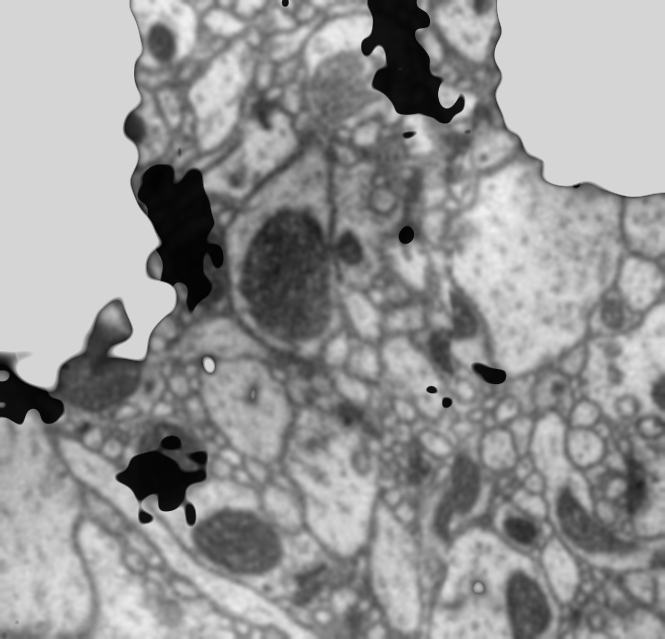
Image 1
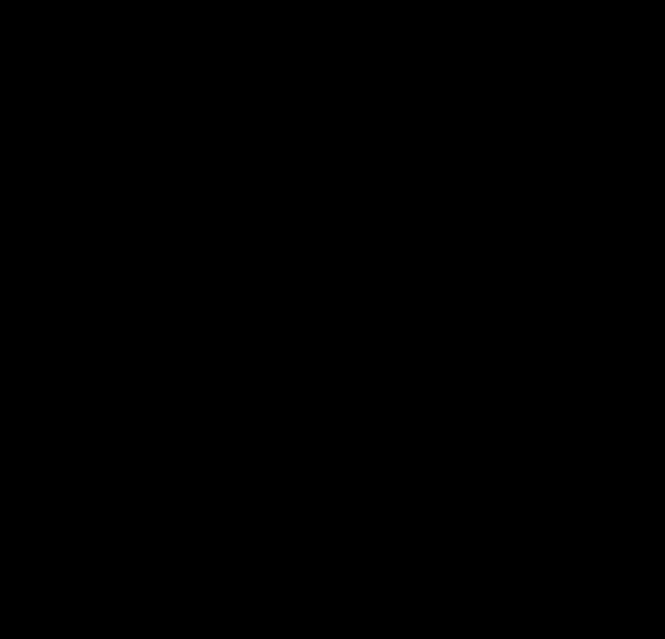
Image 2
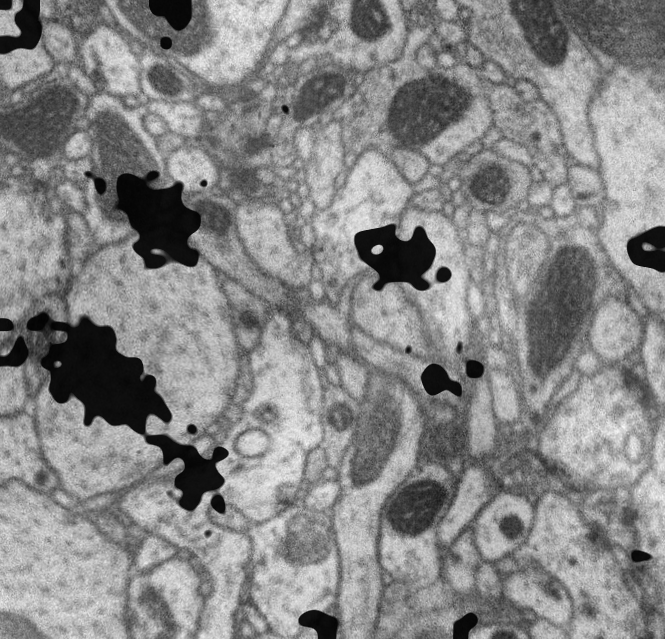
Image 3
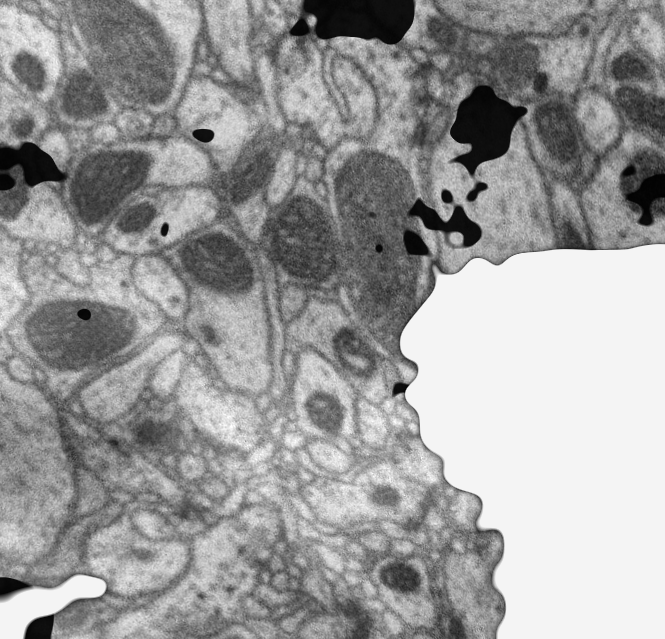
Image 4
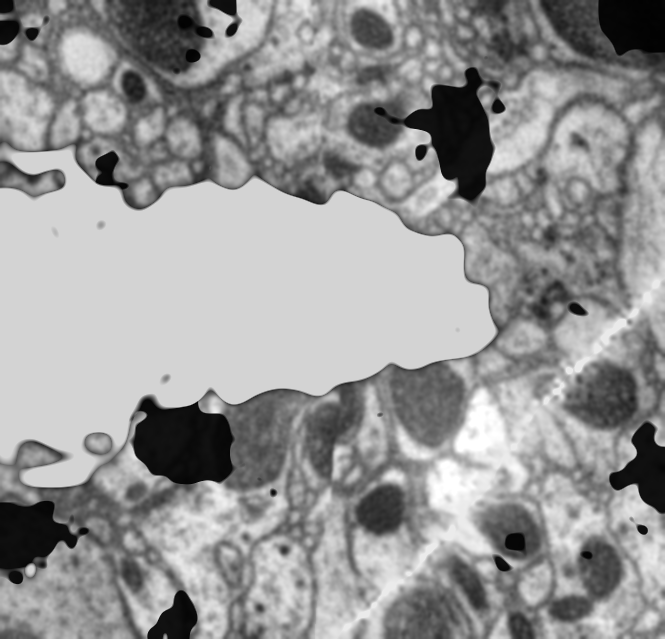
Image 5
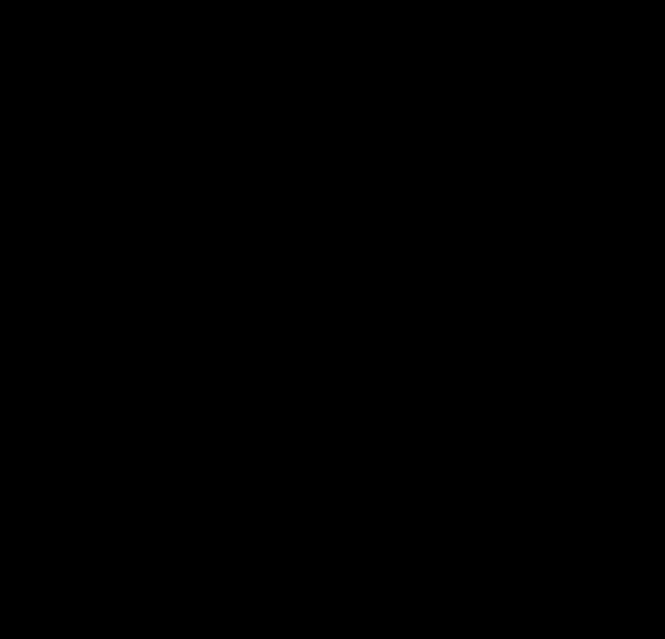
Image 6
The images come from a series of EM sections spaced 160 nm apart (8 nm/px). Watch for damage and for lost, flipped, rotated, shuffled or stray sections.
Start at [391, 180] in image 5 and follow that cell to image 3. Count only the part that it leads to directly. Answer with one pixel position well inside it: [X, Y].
[415, 167]

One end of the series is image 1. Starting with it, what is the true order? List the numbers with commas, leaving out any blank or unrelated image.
1, 3, 5, 4

